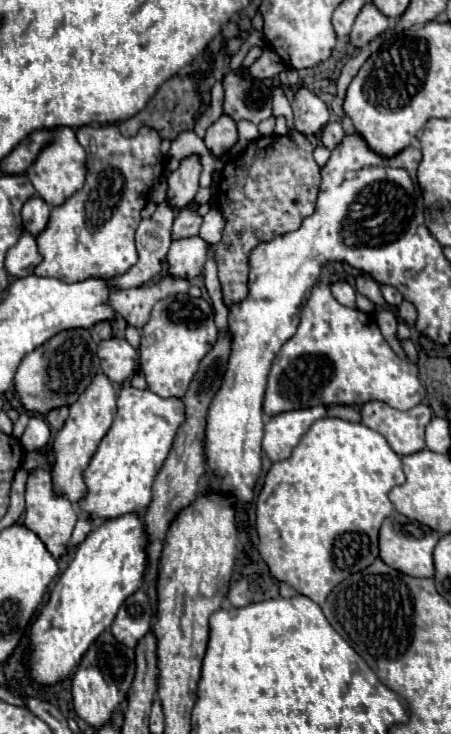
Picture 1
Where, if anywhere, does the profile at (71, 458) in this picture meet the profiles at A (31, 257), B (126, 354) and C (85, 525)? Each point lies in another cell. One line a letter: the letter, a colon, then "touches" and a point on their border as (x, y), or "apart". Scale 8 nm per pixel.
A: apart
B: touches (108, 378)
C: apart

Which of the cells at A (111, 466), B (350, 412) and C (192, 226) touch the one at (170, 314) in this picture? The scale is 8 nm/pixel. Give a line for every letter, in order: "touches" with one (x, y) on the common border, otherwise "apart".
A: touches (162, 397)
B: apart
C: apart

